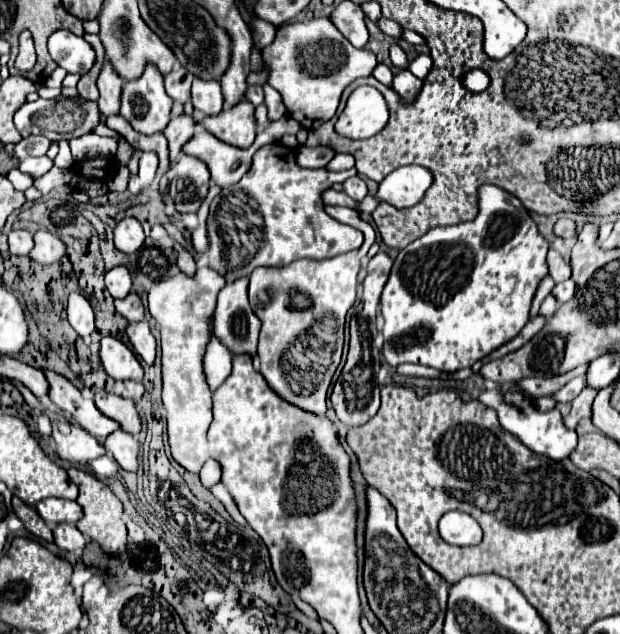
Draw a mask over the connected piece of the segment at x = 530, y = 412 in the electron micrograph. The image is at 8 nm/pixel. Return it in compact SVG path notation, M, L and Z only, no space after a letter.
M490 386L486 392L480 394L478 398L482 404L494 408L498 412L498 418L500 418L500 426L514 434L524 446L528 446L532 452L538 452L538 454L544 454L552 460L562 460L566 456L572 454L572 450L576 448L576 442L578 442L578 436L576 436L576 430L570 430L566 428L564 420L562 420L562 414L558 408L554 410L548 410L548 412L540 412L530 398L526 398L522 392L518 390L512 390L508 386Z

